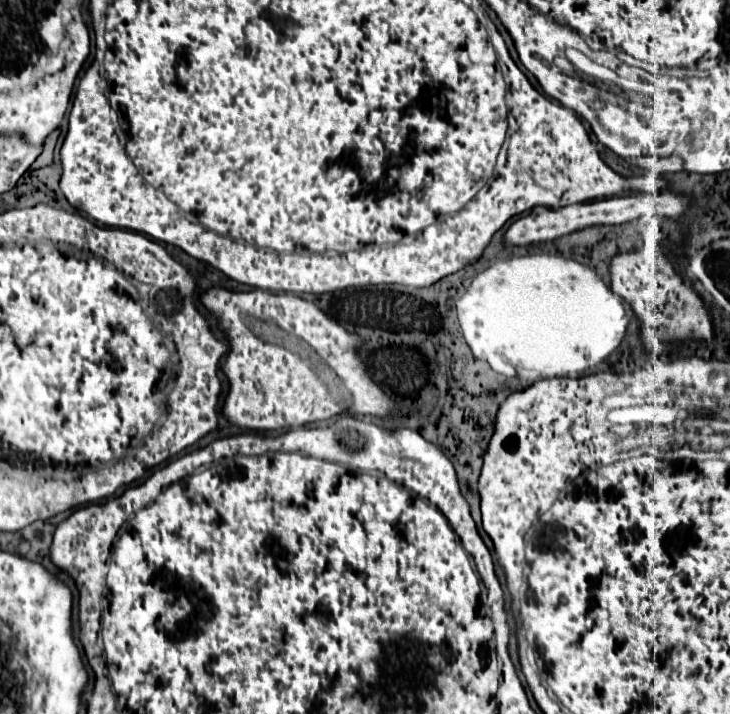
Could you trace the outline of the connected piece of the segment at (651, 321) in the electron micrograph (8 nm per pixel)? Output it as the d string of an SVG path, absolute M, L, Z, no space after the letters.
M649 249L615 255L611 265L611 289L631 303L635 315L643 323L643 333L647 327L659 329L661 341L679 341L679 339L709 339L713 337L713 325L709 313L703 309L699 295L689 289L681 277L675 273L671 263L661 255Z

